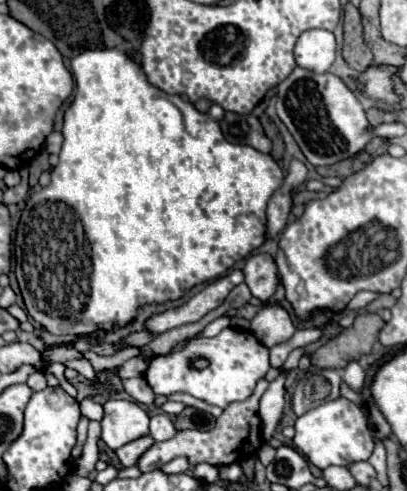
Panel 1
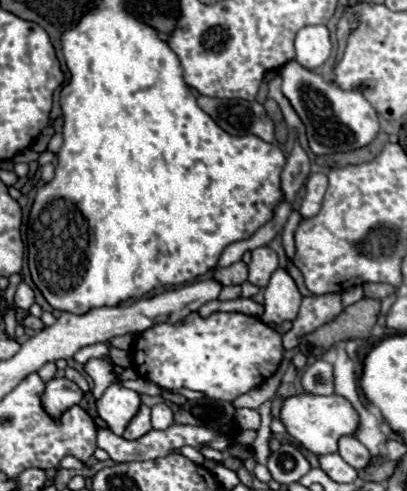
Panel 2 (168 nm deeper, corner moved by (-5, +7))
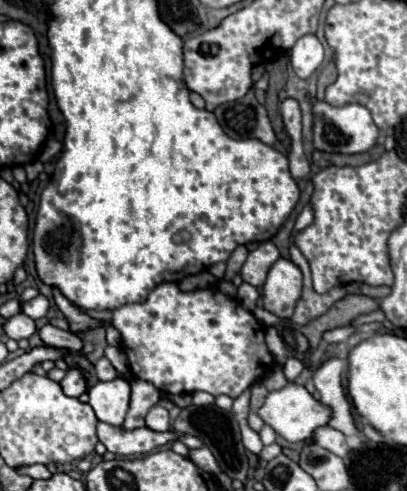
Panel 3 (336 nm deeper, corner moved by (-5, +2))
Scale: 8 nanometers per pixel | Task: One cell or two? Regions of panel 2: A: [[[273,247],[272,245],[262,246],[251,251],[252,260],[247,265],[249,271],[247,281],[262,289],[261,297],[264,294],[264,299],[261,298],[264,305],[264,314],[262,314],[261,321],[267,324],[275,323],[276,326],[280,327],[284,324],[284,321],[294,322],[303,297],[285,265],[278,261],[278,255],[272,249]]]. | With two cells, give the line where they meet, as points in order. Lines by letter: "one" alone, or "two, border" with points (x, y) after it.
A: two, border (281, 264), (270, 275), (263, 289)

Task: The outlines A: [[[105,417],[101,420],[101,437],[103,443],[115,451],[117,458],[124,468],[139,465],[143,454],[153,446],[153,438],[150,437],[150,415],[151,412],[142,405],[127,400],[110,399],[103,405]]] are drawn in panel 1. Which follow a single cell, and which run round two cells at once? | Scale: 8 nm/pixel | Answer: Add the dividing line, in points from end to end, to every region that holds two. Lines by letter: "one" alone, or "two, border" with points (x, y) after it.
A: two, border (149, 436), (144, 435), (141, 438), (133, 439), (115, 451)

